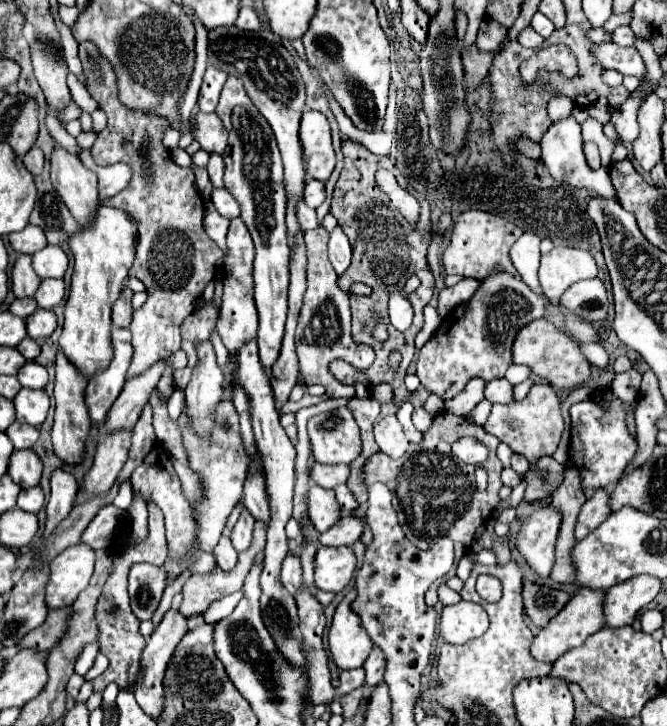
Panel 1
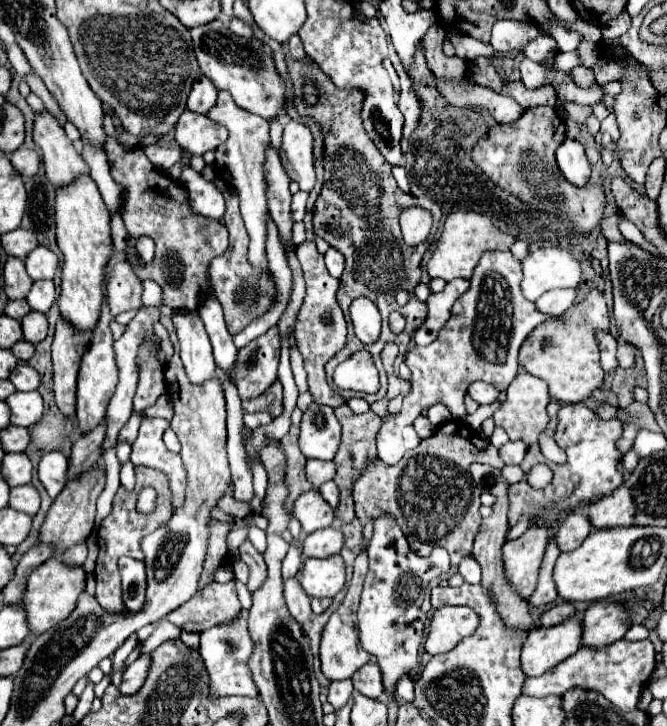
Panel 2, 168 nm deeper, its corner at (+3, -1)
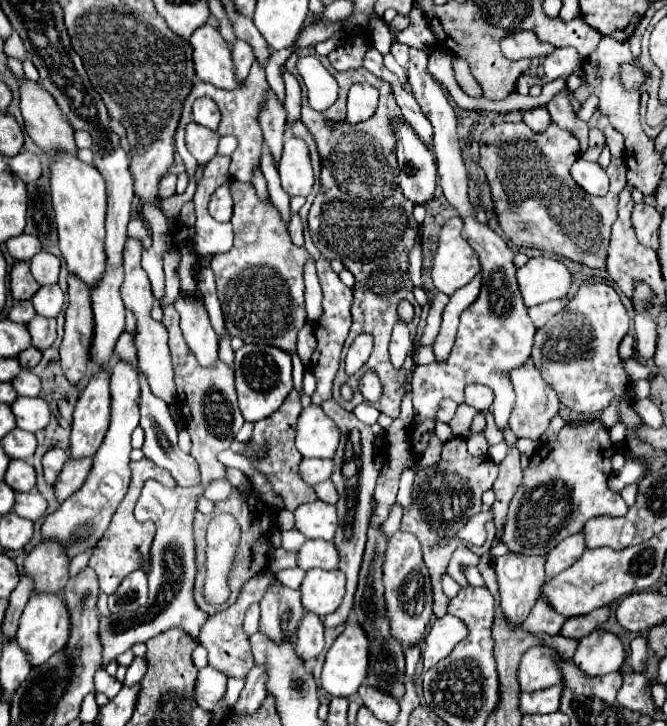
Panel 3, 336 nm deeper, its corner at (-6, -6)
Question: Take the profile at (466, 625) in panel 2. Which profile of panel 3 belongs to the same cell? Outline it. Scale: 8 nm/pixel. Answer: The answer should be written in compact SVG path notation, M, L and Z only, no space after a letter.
M450 614L434 620L434 624L430 626L428 638L424 638L424 644L422 644L422 664L424 664L424 668L428 670L434 664L438 664L444 656L448 656L448 652L452 652L452 648L460 640L464 640L466 634L468 634L468 630L464 628L464 622L456 620Z

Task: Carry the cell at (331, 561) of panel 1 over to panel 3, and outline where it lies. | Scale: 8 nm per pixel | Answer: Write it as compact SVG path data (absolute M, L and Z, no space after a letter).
M308 570L300 586L304 608L318 618L332 614L346 594L344 584L346 576L340 570Z

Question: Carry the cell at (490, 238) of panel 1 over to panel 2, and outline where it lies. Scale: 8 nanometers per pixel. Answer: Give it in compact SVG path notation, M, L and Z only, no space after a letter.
M455 211L447 217L445 229L441 233L441 239L437 243L437 249L433 251L433 257L429 261L429 275L441 277L445 281L451 281L455 277L471 279L473 269L477 267L481 255L485 251L509 251L513 245L513 235L499 231L489 217L473 211Z

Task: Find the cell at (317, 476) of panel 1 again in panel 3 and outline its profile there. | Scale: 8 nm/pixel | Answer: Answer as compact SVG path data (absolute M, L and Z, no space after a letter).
M304 458L300 462L300 476L306 484L320 484L330 478L332 474L332 460L320 460L320 458Z

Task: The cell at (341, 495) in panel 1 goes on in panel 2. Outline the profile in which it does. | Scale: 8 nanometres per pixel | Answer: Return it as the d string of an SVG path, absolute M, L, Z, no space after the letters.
M333 481L323 483L323 487L319 487L319 493L323 495L323 499L325 499L333 509L339 507L339 489L337 489L337 485L335 485Z

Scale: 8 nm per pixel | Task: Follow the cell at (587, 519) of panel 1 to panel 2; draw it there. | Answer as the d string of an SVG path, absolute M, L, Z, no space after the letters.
M571 513L565 517L565 521L559 523L559 531L557 531L557 545L561 551L571 551L577 549L583 539L589 535L589 531L593 529L587 513Z

